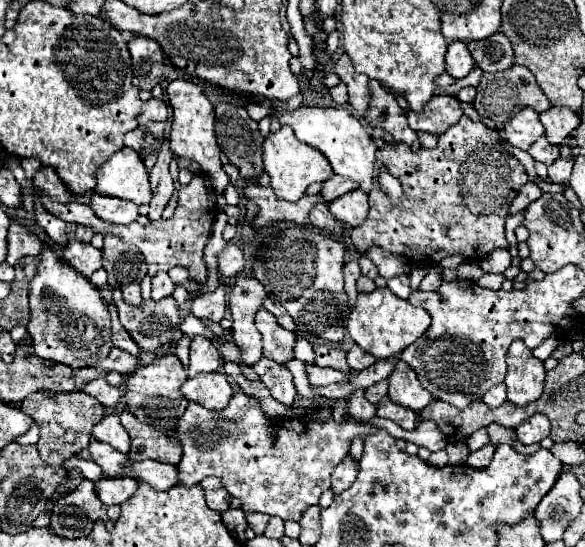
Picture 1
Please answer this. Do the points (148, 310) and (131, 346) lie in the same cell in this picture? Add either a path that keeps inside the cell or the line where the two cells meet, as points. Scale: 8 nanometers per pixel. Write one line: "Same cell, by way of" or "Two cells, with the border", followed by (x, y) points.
Two cells, with the border (115, 304), (119, 312), (120, 324), (130, 334), (132, 340), (138, 344), (141, 351)

